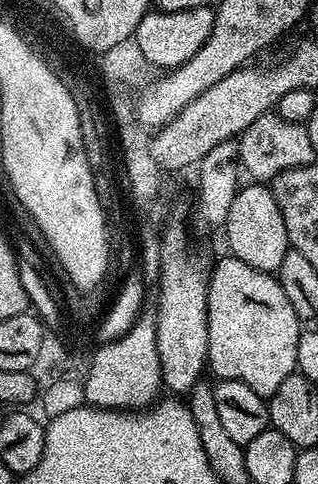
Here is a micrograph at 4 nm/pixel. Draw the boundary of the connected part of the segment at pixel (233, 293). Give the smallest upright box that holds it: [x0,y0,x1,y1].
[207,255,302,399]

